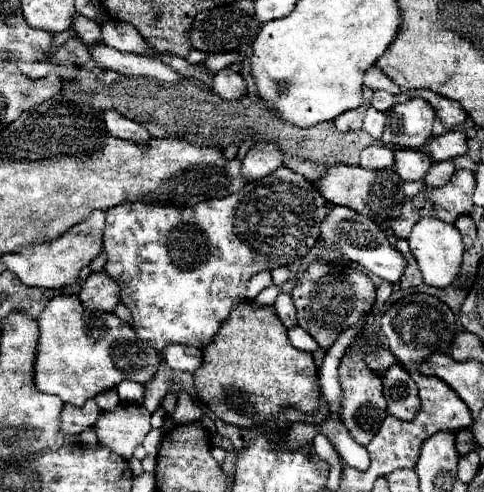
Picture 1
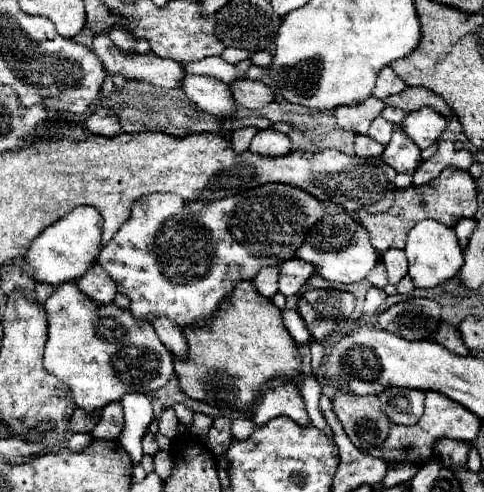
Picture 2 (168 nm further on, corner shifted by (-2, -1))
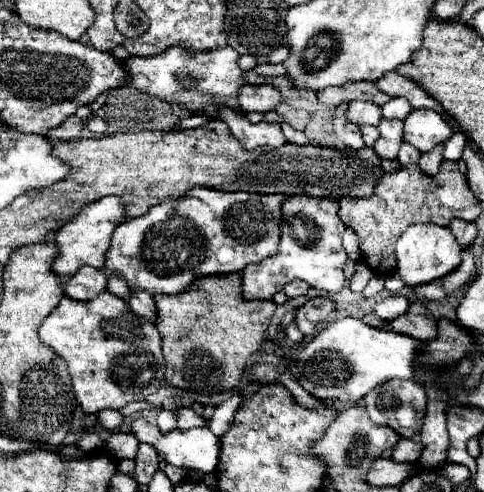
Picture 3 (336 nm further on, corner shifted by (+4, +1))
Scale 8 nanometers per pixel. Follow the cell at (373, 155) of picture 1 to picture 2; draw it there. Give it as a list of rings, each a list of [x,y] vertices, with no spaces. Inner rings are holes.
[[[364,135],[356,137],[354,147],[356,147],[358,157],[382,157],[382,153],[384,153],[384,145],[380,145],[374,139],[364,137]]]

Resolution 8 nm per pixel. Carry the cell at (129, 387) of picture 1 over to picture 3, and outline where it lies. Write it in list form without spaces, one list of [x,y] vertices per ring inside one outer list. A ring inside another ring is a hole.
[[[136,419],[132,423],[132,433],[138,437],[138,441],[152,445],[158,455],[174,465],[174,467],[182,467],[182,469],[198,469],[205,474],[209,474],[216,469],[219,461],[220,441],[218,437],[214,437],[212,433],[208,433],[208,427],[192,427],[192,429],[172,429],[168,433],[160,431],[160,427],[156,423],[148,423],[146,419]]]

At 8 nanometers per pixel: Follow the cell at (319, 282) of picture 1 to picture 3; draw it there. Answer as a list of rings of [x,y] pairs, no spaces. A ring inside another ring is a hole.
[[[310,299],[296,311],[296,325],[306,335],[312,337],[316,331],[316,325],[326,321],[336,309],[336,303],[332,299]]]

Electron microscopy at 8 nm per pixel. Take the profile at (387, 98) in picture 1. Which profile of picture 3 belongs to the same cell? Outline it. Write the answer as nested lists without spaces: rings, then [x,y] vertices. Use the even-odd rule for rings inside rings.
[[[390,99],[384,107],[382,113],[386,119],[404,119],[412,111],[410,103],[406,99]]]

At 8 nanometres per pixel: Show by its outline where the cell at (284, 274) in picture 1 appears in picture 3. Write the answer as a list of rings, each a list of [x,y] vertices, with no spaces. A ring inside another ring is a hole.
[[[296,279],[296,281],[292,281],[290,285],[286,285],[286,289],[284,289],[284,293],[288,295],[288,297],[302,297],[302,295],[306,295],[308,293],[308,289],[310,289],[310,285],[306,285],[306,281],[300,281],[300,279]]]

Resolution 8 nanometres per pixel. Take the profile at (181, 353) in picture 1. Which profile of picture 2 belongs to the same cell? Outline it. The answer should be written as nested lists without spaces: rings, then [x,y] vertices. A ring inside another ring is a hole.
[[[156,319],[152,325],[154,325],[160,341],[164,343],[164,347],[178,359],[184,359],[188,353],[188,341],[186,341],[182,329],[176,327],[170,319]]]

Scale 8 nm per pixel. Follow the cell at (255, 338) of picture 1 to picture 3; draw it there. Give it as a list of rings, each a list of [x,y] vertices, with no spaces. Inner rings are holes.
[[[240,273],[214,275],[196,279],[188,291],[172,295],[172,297],[154,297],[156,301],[156,329],[162,335],[162,349],[166,359],[166,381],[174,387],[192,391],[192,393],[224,393],[234,389],[240,383],[244,373],[244,365],[254,351],[258,351],[264,343],[266,327],[276,309],[274,301],[244,301],[242,299],[242,277]]]

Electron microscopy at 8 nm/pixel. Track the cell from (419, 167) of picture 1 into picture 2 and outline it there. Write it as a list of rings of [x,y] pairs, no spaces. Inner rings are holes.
[[[400,129],[392,133],[392,141],[386,145],[386,151],[382,157],[394,171],[408,173],[408,175],[414,175],[414,171],[422,163],[420,149],[408,137],[404,137]]]

